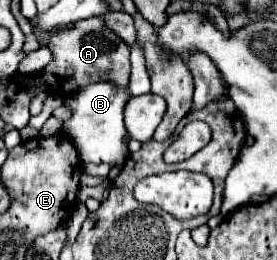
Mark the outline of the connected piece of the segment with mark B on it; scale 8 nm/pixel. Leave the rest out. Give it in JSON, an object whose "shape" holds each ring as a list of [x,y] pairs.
{"shape":[[[98,81],[86,85],[86,89],[78,91],[74,97],[66,97],[64,105],[70,107],[72,115],[62,125],[62,133],[74,141],[82,163],[108,163],[112,167],[122,167],[128,157],[128,133],[122,121],[122,111],[126,101],[130,99],[128,87],[118,87],[110,81]]]}

